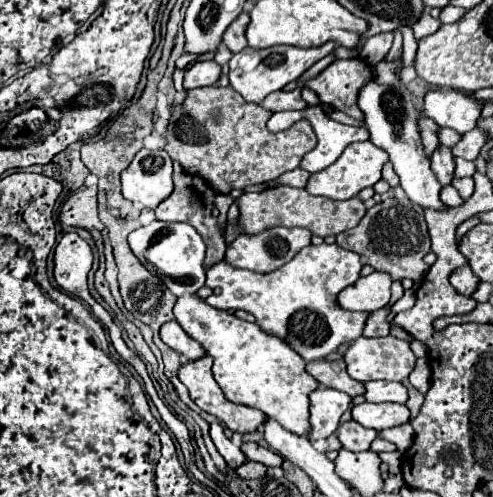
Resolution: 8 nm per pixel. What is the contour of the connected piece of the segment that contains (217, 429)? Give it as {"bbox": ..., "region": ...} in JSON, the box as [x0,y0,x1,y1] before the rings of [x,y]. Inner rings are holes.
{"bbox":[211,422,245,468],"region":[[[219,422],[211,424],[211,440],[215,442],[219,454],[225,458],[229,468],[237,468],[245,462],[245,454],[241,452],[241,448],[233,446],[233,442],[223,434],[223,426]]]}

